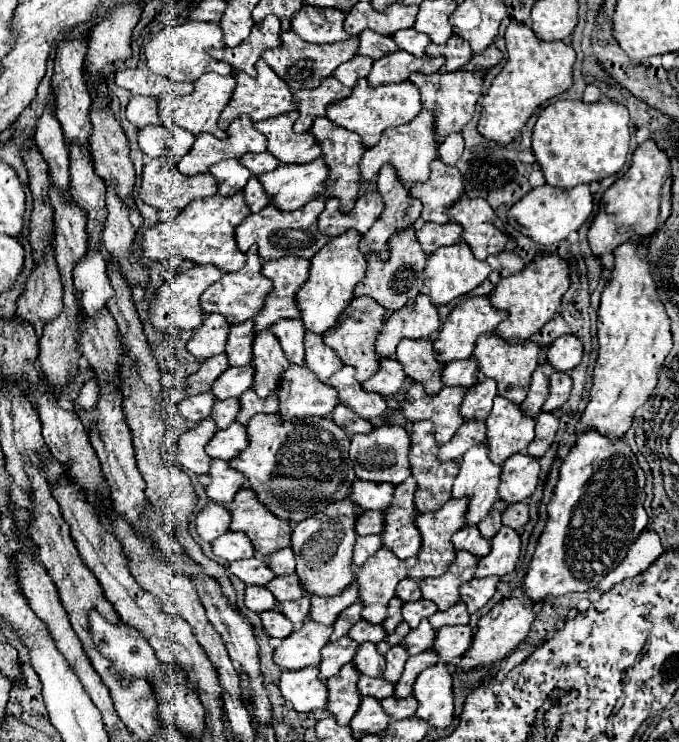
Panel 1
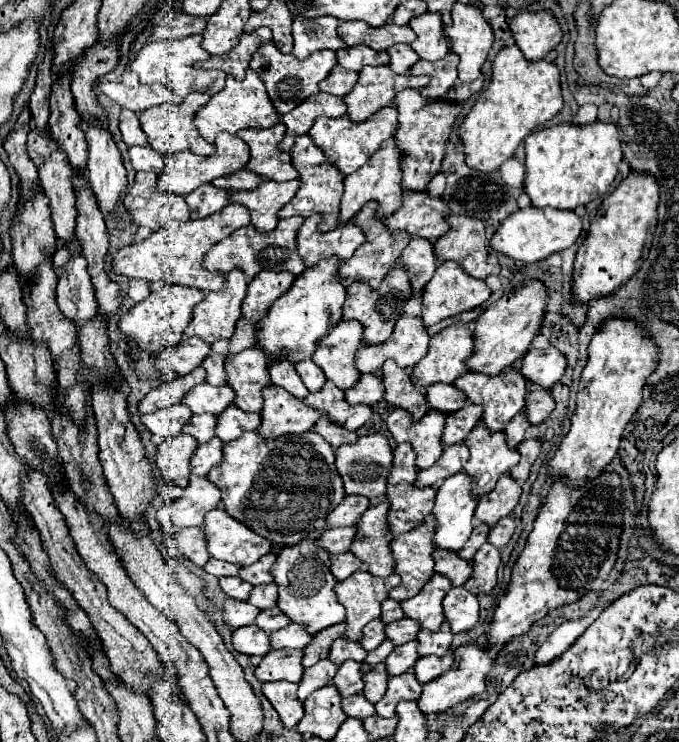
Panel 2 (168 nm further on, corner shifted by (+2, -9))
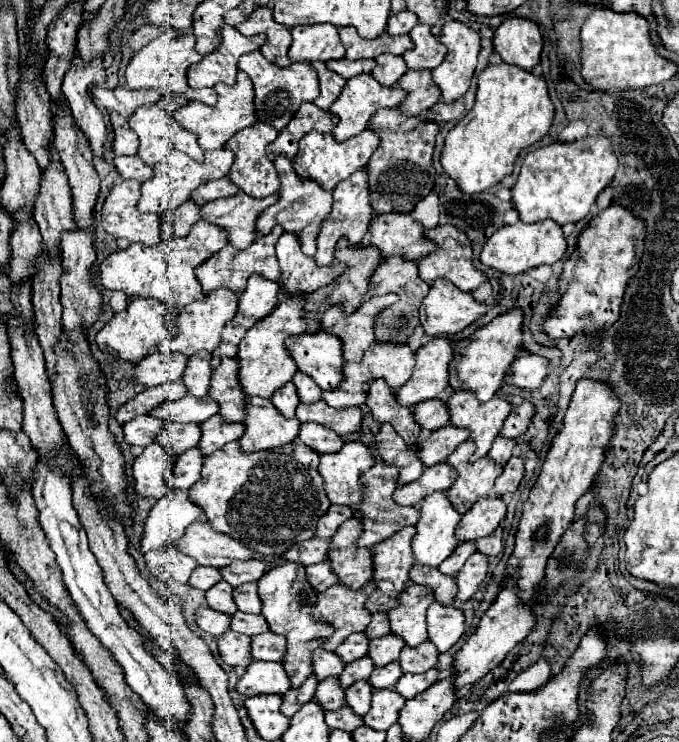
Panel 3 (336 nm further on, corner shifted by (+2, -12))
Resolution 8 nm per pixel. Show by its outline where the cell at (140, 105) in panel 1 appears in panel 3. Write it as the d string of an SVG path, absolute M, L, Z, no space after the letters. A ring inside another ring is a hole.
M111 112L111 124L113 124L113 134L115 134L115 142L113 142L115 154L117 156L137 154L137 134L129 128L127 118L117 116L117 112Z

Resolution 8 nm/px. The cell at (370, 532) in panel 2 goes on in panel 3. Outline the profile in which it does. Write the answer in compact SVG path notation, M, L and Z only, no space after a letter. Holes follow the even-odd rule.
M353 516L333 536L329 550L329 560L333 572L339 576L341 584L347 584L353 590L363 588L373 580L373 560L369 548L357 548L361 536L361 518Z

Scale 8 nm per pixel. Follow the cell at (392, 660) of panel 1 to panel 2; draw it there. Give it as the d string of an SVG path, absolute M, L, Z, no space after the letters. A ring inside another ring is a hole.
M379 663L375 665L369 673L363 675L363 697L369 701L369 703L377 703L381 701L381 697L385 695L385 681L389 679L389 675L385 673L385 665Z

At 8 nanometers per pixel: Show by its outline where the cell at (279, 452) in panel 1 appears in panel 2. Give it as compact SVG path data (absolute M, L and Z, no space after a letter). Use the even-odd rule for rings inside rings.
M249 431L223 445L223 461L221 445L223 441L217 441L217 437L199 445L189 467L193 475L207 475L207 479L219 487L227 515L265 537L273 549L297 545L327 529L327 515L343 501L345 489L335 469L333 447L325 445L321 435L307 431L301 435L263 439L259 433ZM217 461L221 461L221 465L213 467Z

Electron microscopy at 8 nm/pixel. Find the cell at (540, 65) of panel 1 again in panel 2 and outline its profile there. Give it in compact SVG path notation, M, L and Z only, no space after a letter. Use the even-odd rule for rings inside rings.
M513 45L499 51L495 61L491 63L491 69L493 75L489 87L479 95L473 109L457 127L465 163L483 175L491 175L493 171L497 171L503 161L515 155L515 149L531 131L553 119L563 107L559 69L553 63L545 59L529 63Z

